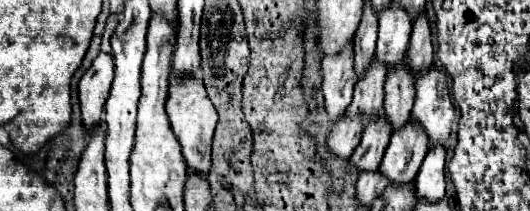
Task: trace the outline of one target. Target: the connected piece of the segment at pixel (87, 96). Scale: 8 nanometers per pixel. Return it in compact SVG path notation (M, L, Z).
M100 53L90 71L86 71L80 79L80 107L82 107L82 121L86 129L94 129L102 121L102 109L108 99L110 83L114 79L114 63L110 53Z

